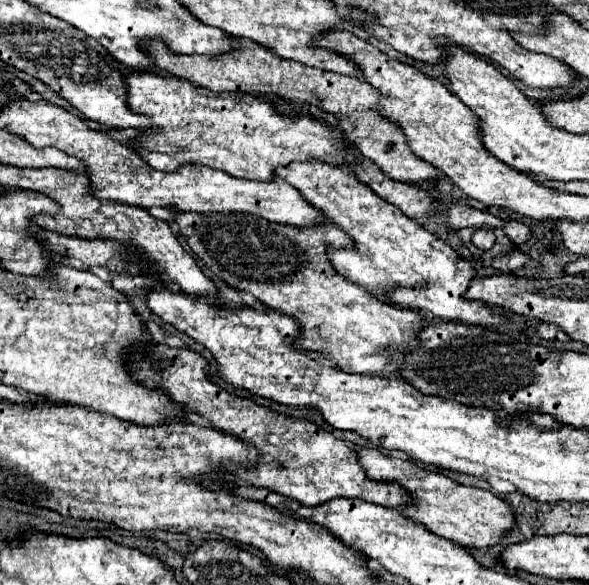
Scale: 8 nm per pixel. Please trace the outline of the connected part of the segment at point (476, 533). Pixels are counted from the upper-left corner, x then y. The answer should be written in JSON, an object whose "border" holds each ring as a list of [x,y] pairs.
{"border":[[[355,446],[355,450],[359,452],[359,462],[369,474],[369,478],[387,480],[387,482],[395,480],[405,490],[417,496],[419,500],[417,506],[405,508],[403,514],[421,522],[423,526],[427,526],[427,530],[431,530],[437,536],[459,542],[465,548],[473,546],[477,550],[483,550],[483,548],[497,546],[503,540],[503,536],[507,536],[511,530],[517,528],[517,518],[513,508],[501,498],[497,498],[493,492],[461,486],[435,470],[425,470],[411,460],[397,460],[397,458],[385,456],[375,448]]]}

